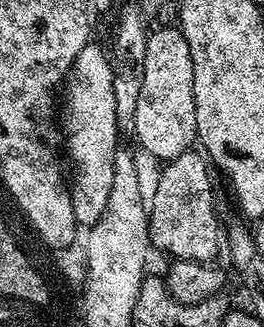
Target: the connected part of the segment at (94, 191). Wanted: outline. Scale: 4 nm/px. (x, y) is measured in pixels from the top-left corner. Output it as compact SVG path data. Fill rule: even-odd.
M88 43L77 55L75 62L71 64L71 72L65 78L65 93L67 89L67 133L65 129L65 153L71 156L75 164L75 178L69 181L73 211L76 222L80 226L90 227L102 218L109 201L109 193L112 191L114 175L114 153L120 148L121 134L117 119L117 102L114 99L114 67L108 50L102 49L96 43Z

